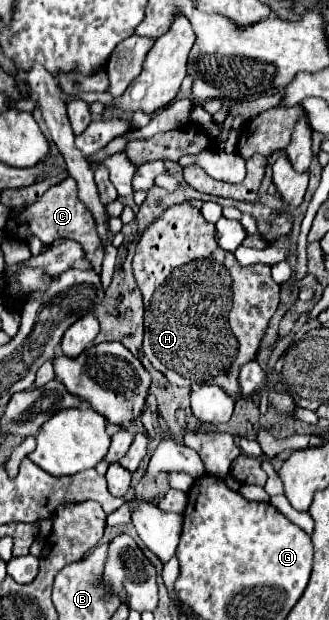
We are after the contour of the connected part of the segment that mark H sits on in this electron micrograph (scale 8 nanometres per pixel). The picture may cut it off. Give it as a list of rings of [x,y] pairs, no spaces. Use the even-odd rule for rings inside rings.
[[[189,203],[169,207],[159,221],[145,229],[133,259],[133,273],[145,303],[143,353],[173,385],[191,387],[215,383],[231,397],[243,397],[239,389],[239,369],[255,359],[269,319],[277,311],[281,287],[273,283],[269,265],[239,267],[233,253],[217,245],[213,231],[215,225],[207,223],[201,211]],[[253,309],[257,309],[259,315],[251,315]]]

